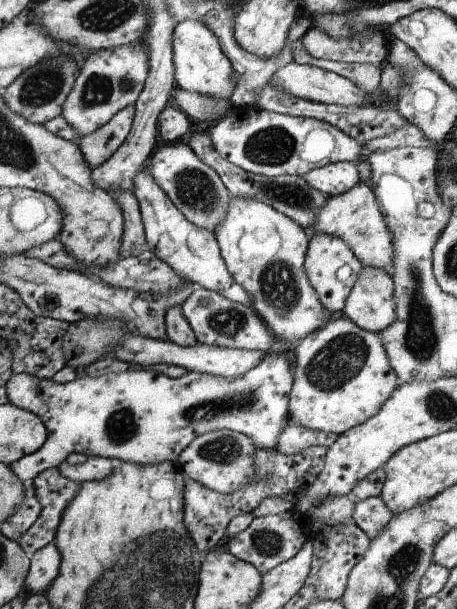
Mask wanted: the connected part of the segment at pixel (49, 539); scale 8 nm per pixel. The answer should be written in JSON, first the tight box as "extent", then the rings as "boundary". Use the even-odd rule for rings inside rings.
{"extent":[19,467,81,556],"boundary":[[[59,467],[39,474],[33,485],[35,496],[42,503],[41,512],[19,540],[30,556],[55,542],[63,516],[81,490],[81,483],[63,476]]]}

